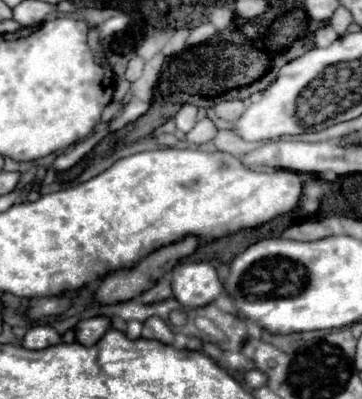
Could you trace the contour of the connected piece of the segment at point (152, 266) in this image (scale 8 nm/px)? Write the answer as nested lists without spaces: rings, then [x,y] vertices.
[[[188,236],[188,238],[184,238],[184,240],[176,242],[176,244],[164,246],[164,248],[160,248],[160,250],[148,254],[148,256],[146,256],[144,260],[140,260],[132,270],[116,270],[116,272],[108,274],[108,276],[100,282],[100,286],[98,286],[96,294],[94,294],[94,302],[98,302],[98,304],[116,304],[116,302],[126,302],[126,300],[132,300],[132,298],[140,296],[144,290],[152,288],[158,278],[162,278],[166,272],[170,272],[182,258],[190,256],[190,254],[196,250],[198,242],[200,242],[198,238]]]

